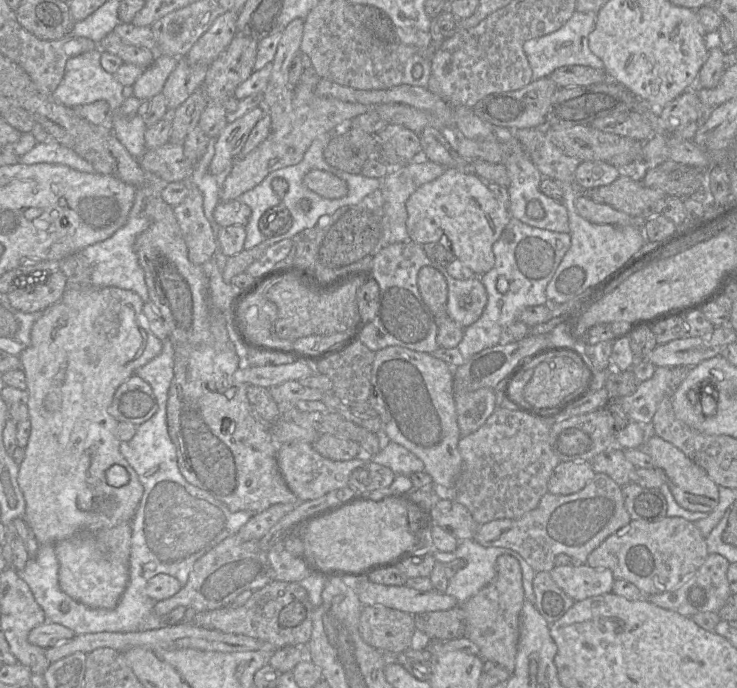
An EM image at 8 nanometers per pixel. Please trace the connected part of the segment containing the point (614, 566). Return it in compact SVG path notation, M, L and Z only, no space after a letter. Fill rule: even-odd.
M665 517L649 522L632 520L623 531L607 537L587 558L592 568L607 568L616 579L624 579L637 586L645 596L673 590L685 583L706 561L708 556L706 538L698 527L682 517Z

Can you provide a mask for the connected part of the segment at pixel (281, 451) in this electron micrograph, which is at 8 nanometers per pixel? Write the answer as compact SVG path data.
M291 442L277 446L277 463L288 488L299 501L308 501L347 487L350 474L365 465L366 457L359 455L348 461L333 461L320 455L309 443Z

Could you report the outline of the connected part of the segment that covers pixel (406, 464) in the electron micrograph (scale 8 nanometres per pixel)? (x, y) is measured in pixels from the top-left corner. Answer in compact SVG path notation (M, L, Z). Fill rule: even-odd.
M383 436L381 450L369 461L390 468L395 475L409 477L412 473L424 471L424 464L416 455L397 443L383 440Z

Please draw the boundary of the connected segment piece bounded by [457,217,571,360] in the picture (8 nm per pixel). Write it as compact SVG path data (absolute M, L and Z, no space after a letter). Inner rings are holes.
M511 217L499 239L493 244L494 267L480 276L487 292L487 304L480 318L464 329L464 335L457 348L465 360L469 360L480 351L496 346L506 339L506 327L518 319L521 311L528 306L543 305L547 302L546 287L563 257L571 246L569 233L559 233L529 226L517 218Z

